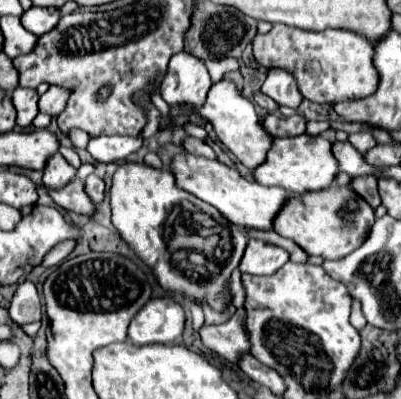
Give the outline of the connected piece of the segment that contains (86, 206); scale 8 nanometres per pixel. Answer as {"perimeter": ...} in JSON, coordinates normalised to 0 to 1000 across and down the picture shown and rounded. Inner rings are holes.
{"perimeter":[[[185,446],[170,471],[155,471],[150,481],[125,481],[130,501],[155,516],[170,531],[200,536],[200,541],[234,541],[239,511],[224,501],[224,491],[209,476],[209,456],[200,446]]]}

